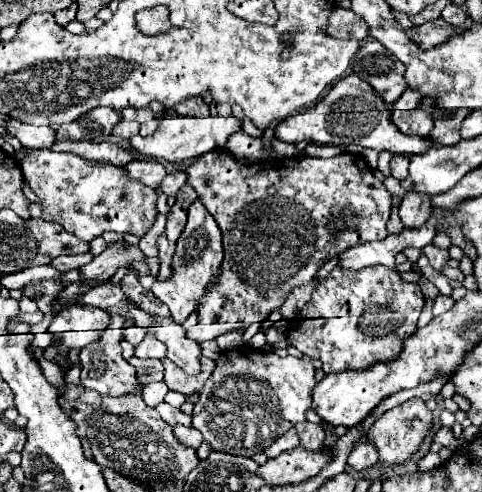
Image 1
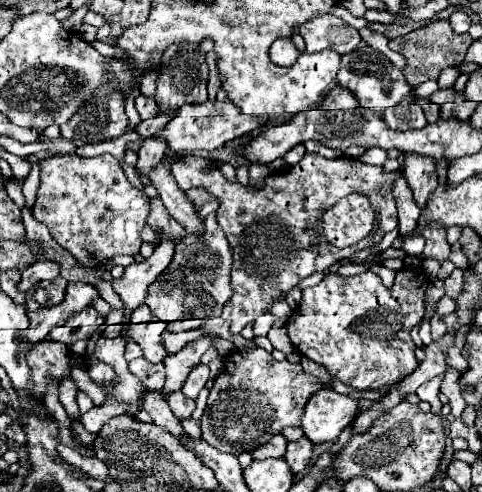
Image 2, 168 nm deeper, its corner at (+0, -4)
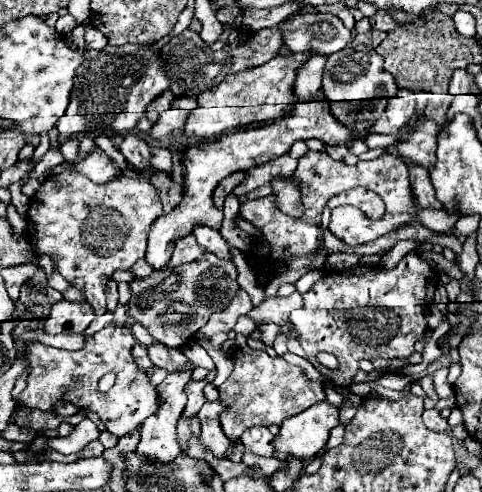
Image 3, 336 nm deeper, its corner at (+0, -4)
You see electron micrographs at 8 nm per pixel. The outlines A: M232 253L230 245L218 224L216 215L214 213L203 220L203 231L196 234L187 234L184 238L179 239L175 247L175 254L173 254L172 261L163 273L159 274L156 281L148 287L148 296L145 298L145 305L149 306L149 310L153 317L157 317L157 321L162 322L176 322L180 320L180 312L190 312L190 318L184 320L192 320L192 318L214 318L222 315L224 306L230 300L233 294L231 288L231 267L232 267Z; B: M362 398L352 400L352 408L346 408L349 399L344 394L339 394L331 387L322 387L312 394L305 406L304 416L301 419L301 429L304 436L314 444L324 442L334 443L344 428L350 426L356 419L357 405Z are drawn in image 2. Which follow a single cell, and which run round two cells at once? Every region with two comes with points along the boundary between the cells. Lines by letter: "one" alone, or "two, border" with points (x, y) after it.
A: one
B: one

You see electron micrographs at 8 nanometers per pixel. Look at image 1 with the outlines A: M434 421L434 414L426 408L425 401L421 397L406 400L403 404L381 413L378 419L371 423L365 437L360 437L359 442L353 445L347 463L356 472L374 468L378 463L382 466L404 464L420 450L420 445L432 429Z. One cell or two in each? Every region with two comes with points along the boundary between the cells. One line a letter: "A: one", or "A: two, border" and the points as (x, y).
A: two, border (364, 438), (376, 451), (376, 459), (379, 462)

